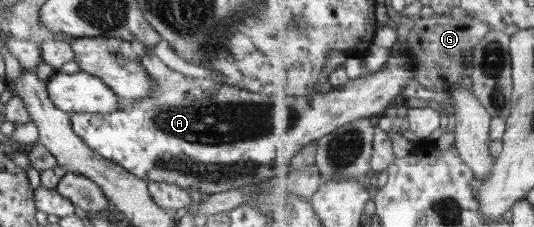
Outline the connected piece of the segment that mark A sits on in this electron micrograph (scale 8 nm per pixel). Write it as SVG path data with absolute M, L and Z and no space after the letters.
M406 42L405 48L399 48L399 46L395 44L391 47L391 62L389 62L389 65L387 65L383 71L379 71L378 73L365 72L361 78L355 79L354 81L351 80L345 85L335 88L335 90L330 93L319 92L315 95L297 97L293 95L259 95L259 93L249 93L249 91L231 87L230 85L214 83L212 80L194 79L191 76L185 76L177 71L171 70L164 62L161 62L157 56L143 53L140 49L139 61L141 61L141 67L145 67L145 71L149 73L149 79L151 79L151 85L153 85L153 88L151 88L151 96L139 100L137 103L131 103L131 105L125 106L123 109L114 111L111 114L73 114L71 115L71 128L73 128L73 132L75 132L81 140L84 140L85 144L93 149L93 151L101 155L101 157L115 162L138 178L144 179L147 182L154 181L177 184L182 188L193 188L195 191L201 191L201 193L207 195L220 193L221 191L231 191L237 187L248 187L249 185L255 185L257 182L267 181L267 179L278 178L279 176L289 176L290 172L294 169L294 158L305 146L318 142L326 136L332 135L338 128L343 128L345 125L357 122L359 119L374 119L380 116L384 111L392 107L397 97L403 96L405 87L410 84L413 79L418 79L417 71L420 70L417 68L417 60L413 60L409 43Z

